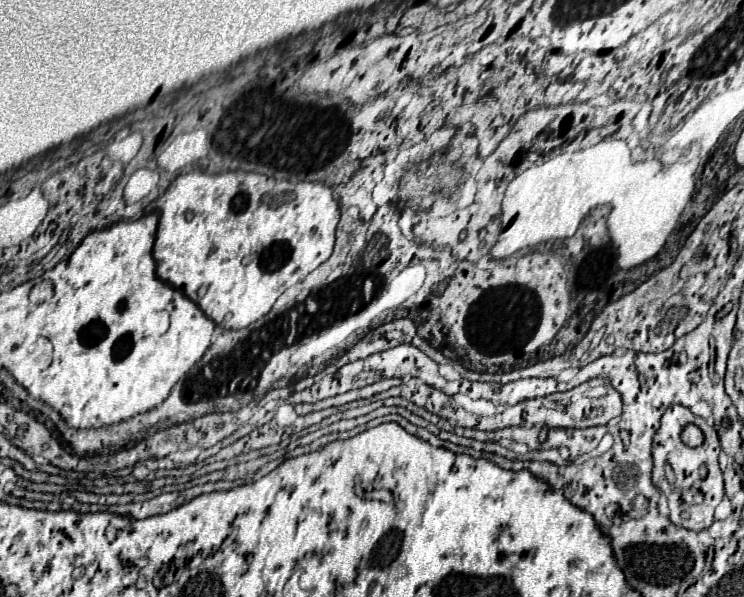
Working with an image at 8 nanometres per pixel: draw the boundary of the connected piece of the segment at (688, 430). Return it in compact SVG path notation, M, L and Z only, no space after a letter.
M688 424L684 430L682 430L682 442L688 444L688 446L700 446L704 442L704 436L700 432L698 426L694 424Z

